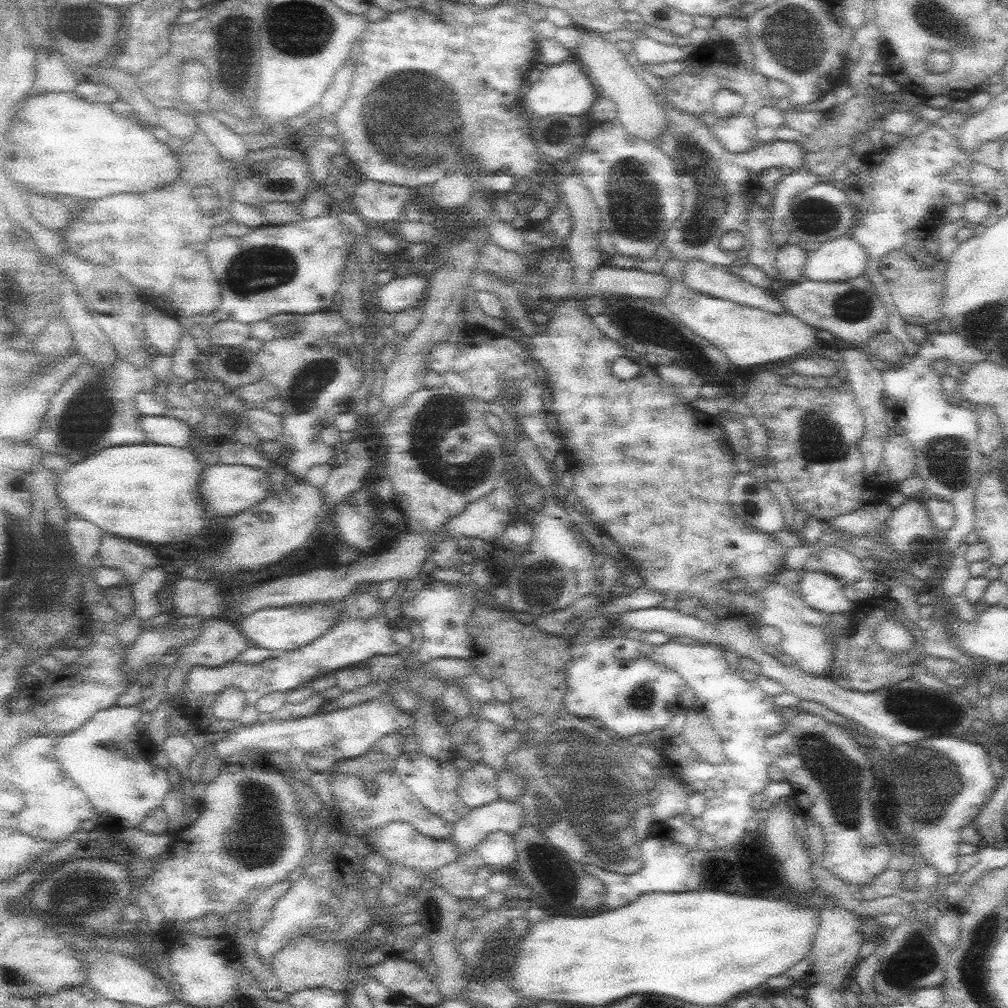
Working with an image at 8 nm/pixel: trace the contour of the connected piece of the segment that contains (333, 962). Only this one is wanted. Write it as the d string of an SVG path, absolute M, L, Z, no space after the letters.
M312 934L300 936L290 942L272 958L272 972L278 980L278 990L286 992L288 996L300 990L326 987L334 991L342 991L351 982L352 952L348 952L346 943L321 942Z

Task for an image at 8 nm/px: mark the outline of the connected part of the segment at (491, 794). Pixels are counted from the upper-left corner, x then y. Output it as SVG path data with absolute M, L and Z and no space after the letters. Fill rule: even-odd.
M482 760L472 765L471 769L462 770L458 794L470 810L486 806L500 798L497 786L498 774Z

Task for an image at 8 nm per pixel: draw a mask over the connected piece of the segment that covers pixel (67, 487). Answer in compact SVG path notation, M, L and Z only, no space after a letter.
M136 444L104 448L88 455L85 460L71 466L58 478L58 498L69 514L82 516L88 522L100 526L104 533L120 538L156 544L183 542L187 536L200 535L206 521L210 520L202 506L200 494L201 473L205 465L198 460L190 447L165 446L160 444Z

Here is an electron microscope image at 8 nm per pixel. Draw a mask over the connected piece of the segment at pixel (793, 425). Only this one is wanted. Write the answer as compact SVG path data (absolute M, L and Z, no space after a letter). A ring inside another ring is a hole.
M774 370L760 372L760 374L756 375L756 378L752 378L752 382L750 382L748 386L748 392L746 392L746 396L744 396L744 402L747 404L747 407L752 410L752 413L754 413L753 416L756 417L760 423L763 423L764 427L767 429L769 437L768 460L774 462L777 481L787 490L792 502L796 503L795 506L797 510L805 510L809 516L816 516L816 518L820 518L820 520L824 522L836 518L836 516L855 511L865 504L862 498L866 486L865 461L860 451L860 442L866 431L866 423L863 412L856 403L851 385L848 382L842 382L838 387L832 388L829 385L819 389L812 387L797 388L786 385L782 381L782 377L782 374L776 374Z

